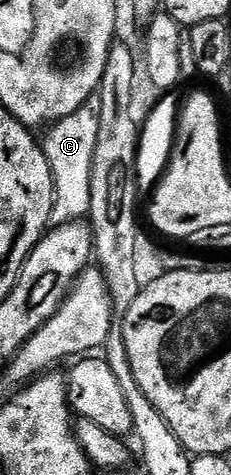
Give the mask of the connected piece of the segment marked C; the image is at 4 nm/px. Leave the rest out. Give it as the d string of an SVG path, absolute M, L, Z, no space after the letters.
M93 96L75 111L44 130L41 149L47 155L47 163L53 176L53 206L50 226L66 225L88 218L91 207L91 171L95 159L95 143L99 139L99 99Z

